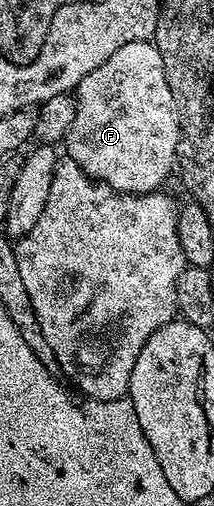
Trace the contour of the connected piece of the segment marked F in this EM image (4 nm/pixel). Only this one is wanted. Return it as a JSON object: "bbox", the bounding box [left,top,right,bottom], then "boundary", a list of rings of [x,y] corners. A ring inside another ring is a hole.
{"bbox":[63,41,181,195],"boundary":[[[152,41],[144,43],[132,43],[131,45],[123,45],[123,49],[119,49],[112,57],[107,57],[107,61],[103,61],[103,65],[99,65],[99,69],[95,69],[91,73],[87,73],[87,77],[83,77],[83,81],[75,89],[75,121],[71,121],[71,129],[66,133],[63,140],[64,154],[71,161],[75,161],[75,165],[79,165],[79,169],[83,169],[83,173],[87,173],[90,179],[105,183],[112,191],[120,191],[122,195],[152,195],[165,183],[165,178],[169,174],[174,174],[175,164],[177,161],[177,142],[181,136],[179,129],[179,121],[177,120],[177,110],[173,104],[171,97],[171,89],[169,88],[169,79],[165,75],[163,69],[163,57],[159,57],[159,49],[157,44]]]}

